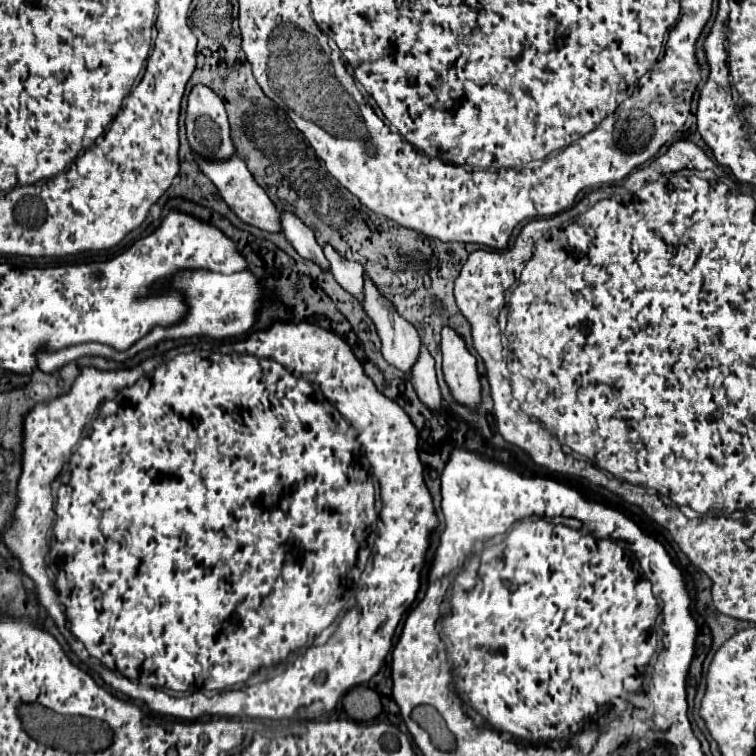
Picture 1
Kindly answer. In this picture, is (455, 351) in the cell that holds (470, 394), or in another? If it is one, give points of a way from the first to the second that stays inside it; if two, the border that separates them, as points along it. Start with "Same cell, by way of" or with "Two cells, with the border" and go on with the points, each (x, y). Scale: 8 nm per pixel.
Same cell, by way of (465, 373)

